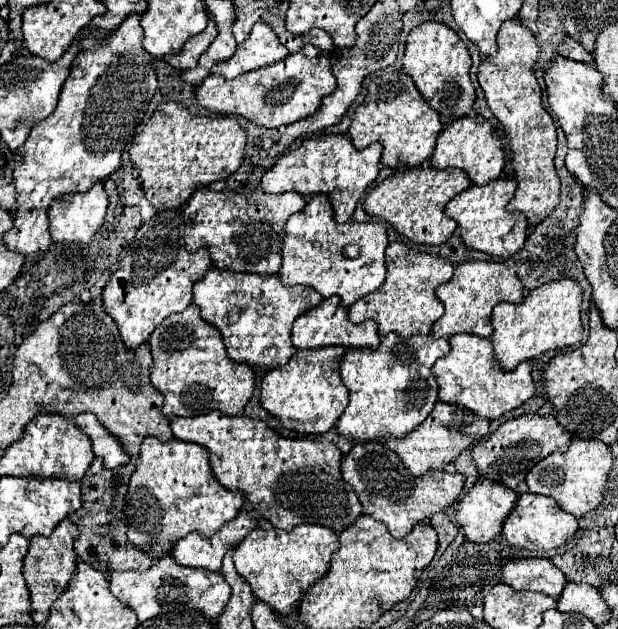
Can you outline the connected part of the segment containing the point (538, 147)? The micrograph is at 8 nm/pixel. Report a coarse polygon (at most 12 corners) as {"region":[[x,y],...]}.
{"region":[[503,23],[477,79],[513,151],[507,209],[537,225],[559,203],[541,47]]}

